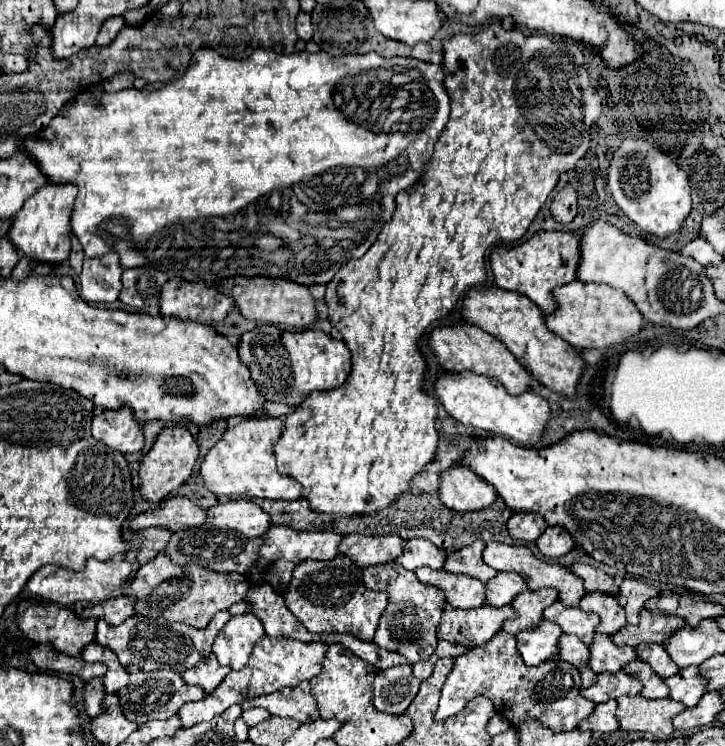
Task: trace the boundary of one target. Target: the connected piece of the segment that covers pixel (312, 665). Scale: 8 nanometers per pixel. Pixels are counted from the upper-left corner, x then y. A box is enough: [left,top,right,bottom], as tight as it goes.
[178,635,328,727]

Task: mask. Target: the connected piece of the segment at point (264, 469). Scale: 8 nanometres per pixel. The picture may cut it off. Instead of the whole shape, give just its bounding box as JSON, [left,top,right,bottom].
[200,417,302,499]

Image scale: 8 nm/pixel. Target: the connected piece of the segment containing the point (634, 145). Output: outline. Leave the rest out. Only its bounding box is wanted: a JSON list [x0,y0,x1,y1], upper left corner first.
[608,139,690,239]

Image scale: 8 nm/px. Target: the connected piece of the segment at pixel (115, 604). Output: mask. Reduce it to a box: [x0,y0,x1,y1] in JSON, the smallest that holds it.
[82,595,134,625]

